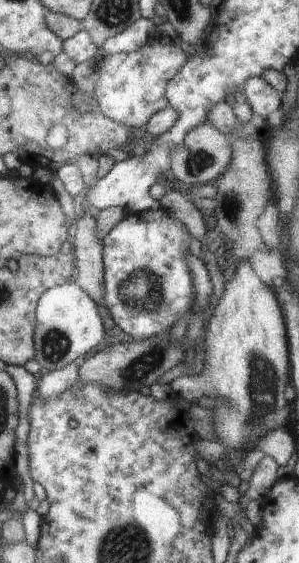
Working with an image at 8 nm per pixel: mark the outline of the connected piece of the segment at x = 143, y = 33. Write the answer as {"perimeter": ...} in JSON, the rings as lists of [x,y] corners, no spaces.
{"perimeter":[[[140,17],[123,32],[108,38],[101,45],[102,51],[109,54],[119,54],[138,50],[142,44],[155,35],[155,27],[150,20]]]}

